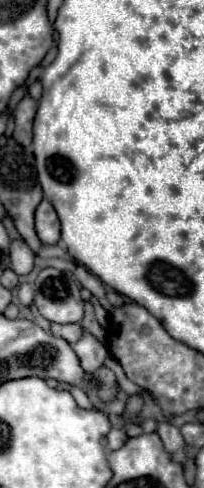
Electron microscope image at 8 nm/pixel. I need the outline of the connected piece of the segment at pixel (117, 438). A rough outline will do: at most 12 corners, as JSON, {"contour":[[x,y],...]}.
{"contour":[[112,429],[108,439],[108,451],[116,451],[126,443],[126,433]]}

